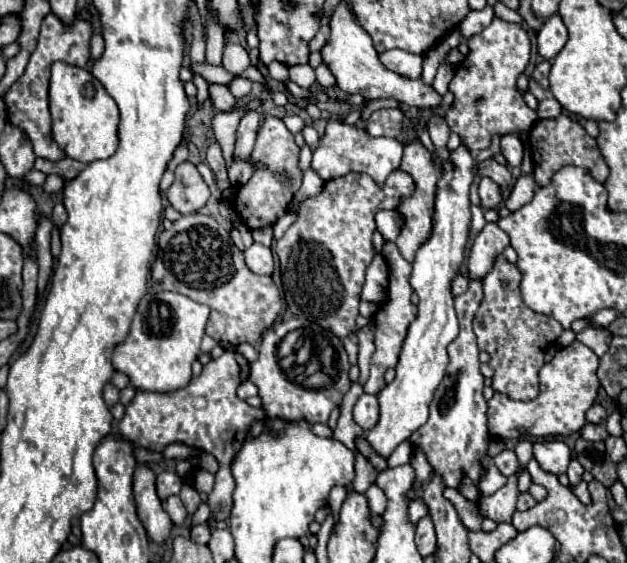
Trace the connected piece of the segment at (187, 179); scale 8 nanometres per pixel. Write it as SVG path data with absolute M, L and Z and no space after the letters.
M184 161L176 167L176 179L168 189L168 201L172 207L184 215L200 211L210 197L210 189L200 177L198 169Z

